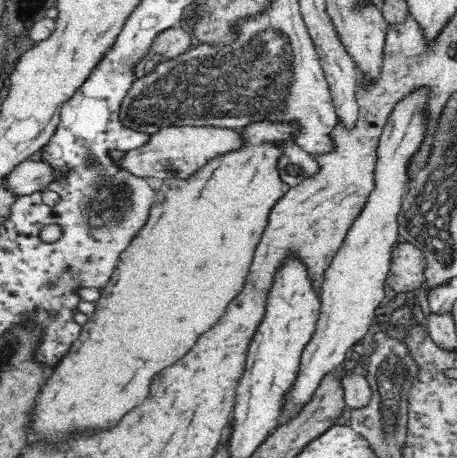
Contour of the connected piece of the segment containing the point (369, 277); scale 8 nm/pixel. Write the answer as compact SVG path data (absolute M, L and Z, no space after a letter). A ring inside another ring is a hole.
M420 86L410 96L402 98L402 102L398 102L394 106L394 112L390 114L388 124L384 126L382 138L378 142L378 162L376 162L376 172L374 172L376 186L370 192L370 198L368 198L368 202L362 210L362 214L350 226L350 232L348 232L342 248L338 250L338 254L334 256L334 260L330 264L330 268L324 274L324 282L318 290L321 307L314 334L310 336L310 340L302 350L298 376L296 376L292 388L282 398L282 420L276 426L283 425L286 421L296 418L308 402L312 400L320 381L332 370L339 370L348 364L344 357L346 352L350 350L352 344L358 342L368 332L368 328L372 324L372 318L374 318L374 310L380 306L380 301L384 298L384 283L389 274L389 264L393 248L396 245L394 243L397 238L396 216L398 216L398 210L401 210L404 194L408 192L408 182L410 182L408 180L408 164L410 164L410 158L420 150L420 146L424 142L424 136L426 136L426 128L428 128L428 120L424 116L426 102L428 102L428 92L430 92L428 88Z

